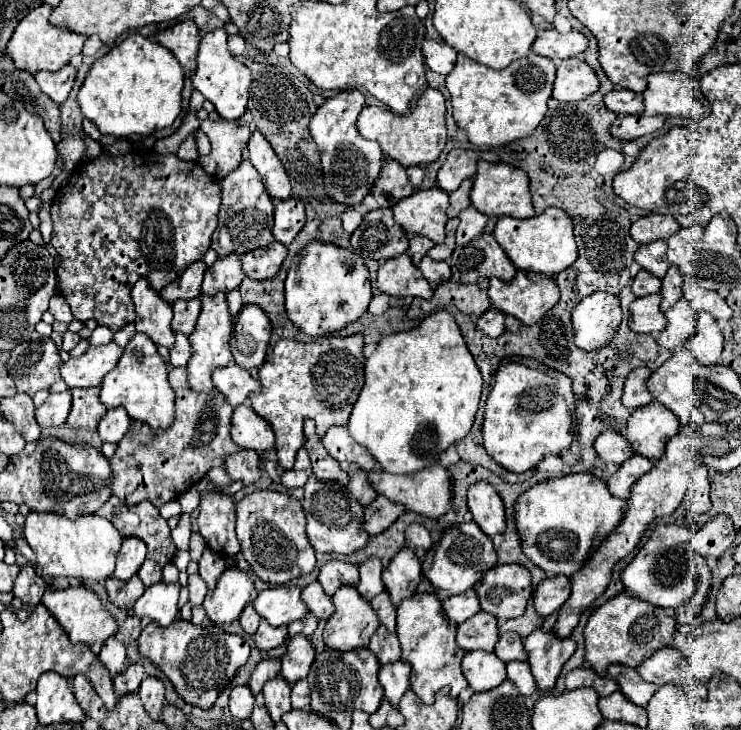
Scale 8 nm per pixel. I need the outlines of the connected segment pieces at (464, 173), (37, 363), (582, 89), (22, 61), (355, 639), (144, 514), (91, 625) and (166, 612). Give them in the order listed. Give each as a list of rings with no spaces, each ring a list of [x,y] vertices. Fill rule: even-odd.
[[[451,150],[437,174],[439,188],[443,188],[445,192],[457,190],[465,178],[473,178],[477,172],[477,162],[471,160],[481,160],[481,158],[489,162],[499,160],[499,156],[491,150]]]
[[[43,336],[19,342],[9,358],[9,370],[17,390],[29,396],[37,390],[49,390],[61,378],[59,366],[61,356],[55,342]]]
[[[575,56],[557,64],[557,78],[553,84],[553,98],[559,102],[577,102],[599,88],[599,80],[591,66]]]
[[[41,4],[35,10],[31,10],[15,28],[9,44],[7,44],[7,54],[15,60],[15,66],[21,70],[27,70],[31,74],[39,70],[59,70],[63,68],[75,54],[81,54],[85,36],[83,34],[71,34],[71,30],[57,28],[49,22],[51,6]]]
[[[343,586],[333,594],[335,612],[327,620],[323,640],[333,650],[367,648],[379,618],[369,602],[359,598],[355,586]]]
[[[141,502],[135,506],[121,506],[113,510],[115,528],[121,536],[137,536],[147,544],[147,558],[155,560],[159,566],[171,562],[175,544],[171,540],[171,528],[167,520],[161,518],[159,508],[151,502]]]
[[[75,584],[75,586],[69,586],[65,590],[47,590],[43,594],[43,600],[41,600],[47,610],[57,618],[57,622],[63,626],[63,630],[69,634],[69,640],[73,644],[79,644],[79,642],[85,642],[91,646],[91,650],[95,654],[99,654],[103,642],[115,634],[115,630],[119,628],[119,624],[115,622],[115,618],[111,616],[111,612],[103,606],[101,598],[97,592],[93,592],[89,586],[85,584]]]
[[[159,582],[159,584],[153,584],[135,602],[133,612],[139,618],[147,616],[147,618],[155,620],[159,626],[169,626],[179,616],[179,608],[177,608],[179,588],[181,588],[179,582],[171,582],[171,584]]]

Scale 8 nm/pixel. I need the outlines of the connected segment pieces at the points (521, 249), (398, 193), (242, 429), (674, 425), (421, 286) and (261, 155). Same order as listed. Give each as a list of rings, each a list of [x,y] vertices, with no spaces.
[[[545,208],[541,214],[525,220],[501,216],[493,230],[493,236],[505,254],[513,260],[513,264],[527,272],[543,272],[547,276],[555,276],[577,260],[571,216],[559,208]]]
[[[385,156],[379,178],[371,186],[371,194],[377,200],[379,208],[395,206],[395,202],[399,202],[401,198],[411,196],[413,190],[415,188],[411,186],[403,164]]]
[[[249,404],[235,408],[231,420],[231,438],[241,448],[257,452],[267,452],[275,446],[275,432],[271,430],[271,424],[263,420]]]
[[[651,402],[643,408],[637,408],[629,422],[625,438],[633,450],[645,458],[657,460],[665,452],[665,444],[679,434],[679,420],[671,410],[659,402]]]
[[[407,252],[389,258],[379,266],[377,288],[389,296],[419,296],[425,300],[433,296],[431,284],[423,278],[421,270],[411,262]]]
[[[257,130],[251,132],[247,150],[249,150],[249,160],[255,166],[255,170],[259,172],[267,192],[273,198],[281,198],[281,200],[289,198],[291,196],[289,176],[287,176],[281,160],[277,158],[275,150],[271,150],[271,144],[263,138],[263,134],[259,134]]]

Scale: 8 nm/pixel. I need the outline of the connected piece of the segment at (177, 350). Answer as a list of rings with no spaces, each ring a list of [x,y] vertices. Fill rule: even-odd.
[[[175,332],[175,346],[169,350],[169,354],[171,354],[169,356],[171,366],[187,366],[193,352],[191,352],[191,344],[185,334]]]

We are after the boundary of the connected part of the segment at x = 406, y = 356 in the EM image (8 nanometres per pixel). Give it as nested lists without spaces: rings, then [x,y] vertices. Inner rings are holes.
[[[439,310],[429,314],[419,326],[403,332],[383,336],[377,350],[365,362],[365,386],[353,406],[349,418],[349,434],[365,446],[391,474],[411,474],[431,466],[435,454],[465,438],[473,426],[483,380],[479,368],[463,342],[461,330],[451,312]]]

